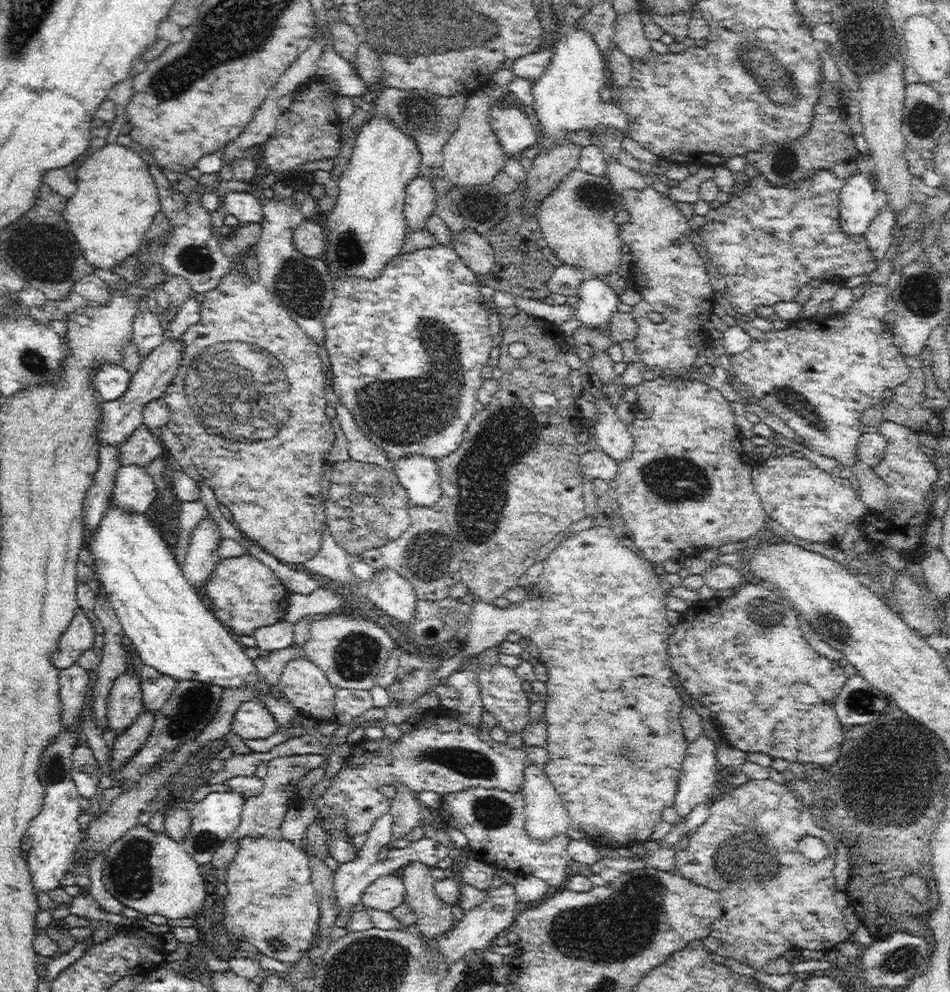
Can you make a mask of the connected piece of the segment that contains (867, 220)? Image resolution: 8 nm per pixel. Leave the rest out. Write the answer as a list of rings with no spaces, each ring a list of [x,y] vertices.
[[[854,172],[845,179],[839,194],[838,212],[844,233],[863,235],[881,209],[877,203],[877,187],[868,174]]]

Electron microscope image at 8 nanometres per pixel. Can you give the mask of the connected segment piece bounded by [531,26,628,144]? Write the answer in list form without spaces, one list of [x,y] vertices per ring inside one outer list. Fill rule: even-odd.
[[[572,26],[570,32],[564,34],[564,38],[560,38],[553,48],[552,64],[533,83],[531,90],[536,118],[544,126],[542,133],[539,133],[542,144],[554,144],[566,139],[568,132],[583,130],[592,133],[601,124],[626,132],[628,118],[619,105],[600,99],[600,90],[608,80],[607,55],[600,51],[591,32]]]

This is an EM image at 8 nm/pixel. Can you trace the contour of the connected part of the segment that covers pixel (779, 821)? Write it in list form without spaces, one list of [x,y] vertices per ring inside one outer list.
[[[770,777],[764,780],[749,779],[746,784],[738,785],[730,791],[722,791],[716,797],[712,798],[710,812],[706,822],[702,826],[697,827],[694,832],[689,834],[689,845],[682,851],[677,851],[675,858],[675,869],[680,875],[684,875],[686,879],[694,881],[694,883],[708,887],[720,895],[720,905],[722,905],[722,916],[712,925],[712,931],[708,938],[700,940],[701,945],[711,954],[716,953],[724,958],[732,958],[740,963],[751,967],[758,971],[762,970],[770,960],[780,958],[786,954],[798,955],[802,949],[818,950],[828,952],[835,950],[835,947],[842,942],[851,940],[851,933],[846,930],[846,921],[842,916],[843,908],[838,906],[834,901],[834,894],[838,892],[836,881],[834,881],[834,859],[835,856],[828,854],[822,860],[814,861],[806,858],[798,850],[798,841],[803,836],[810,836],[812,828],[808,828],[808,824],[800,822],[800,796],[794,796],[791,784],[779,784],[772,781]]]

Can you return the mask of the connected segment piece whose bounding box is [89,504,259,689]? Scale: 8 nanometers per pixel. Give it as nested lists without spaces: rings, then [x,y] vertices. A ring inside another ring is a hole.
[[[109,504],[89,550],[94,554],[94,574],[108,594],[120,619],[125,636],[130,638],[142,660],[162,674],[176,680],[197,680],[220,685],[223,689],[239,689],[244,685],[257,687],[256,665],[246,655],[244,646],[210,610],[207,601],[198,596],[184,578],[180,564],[168,548],[164,537],[153,524],[150,514],[135,514]]]

